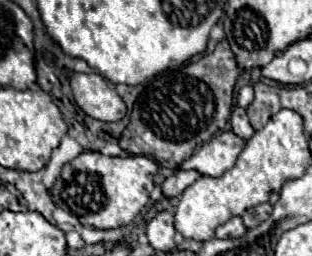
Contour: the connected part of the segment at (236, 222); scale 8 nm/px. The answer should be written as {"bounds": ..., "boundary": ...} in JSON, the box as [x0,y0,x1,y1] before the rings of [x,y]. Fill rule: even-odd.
{"bounds":[215,216,247,238],"boundary":[[[233,216],[217,228],[215,238],[241,238],[245,232],[247,232],[247,228],[243,226],[243,220],[239,216]]]}

